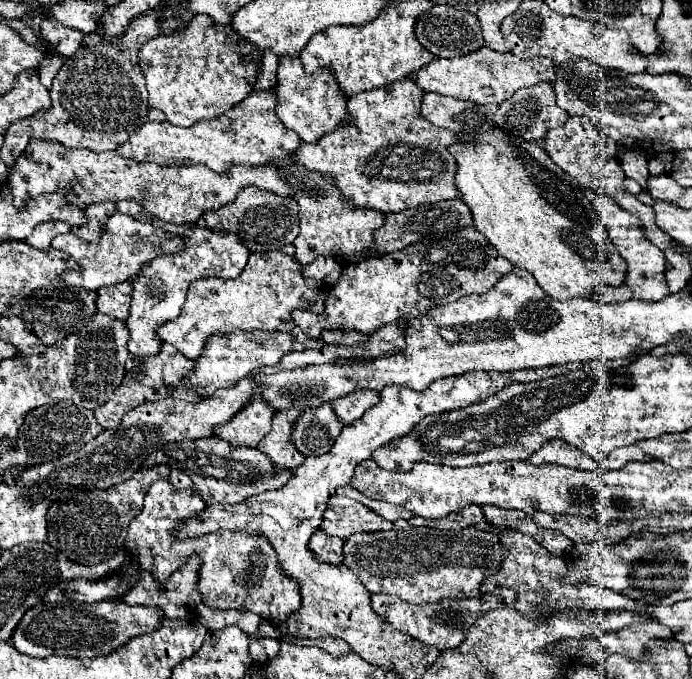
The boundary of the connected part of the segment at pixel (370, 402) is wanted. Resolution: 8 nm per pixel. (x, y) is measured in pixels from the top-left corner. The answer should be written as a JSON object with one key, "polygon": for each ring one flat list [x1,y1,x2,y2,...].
{"polygon":[[357,391,357,395,347,395,345,399,335,399,331,403,331,407,343,425,351,425,357,419,361,419,369,407,377,405,377,399,379,399,379,395,373,395,373,391]]}

